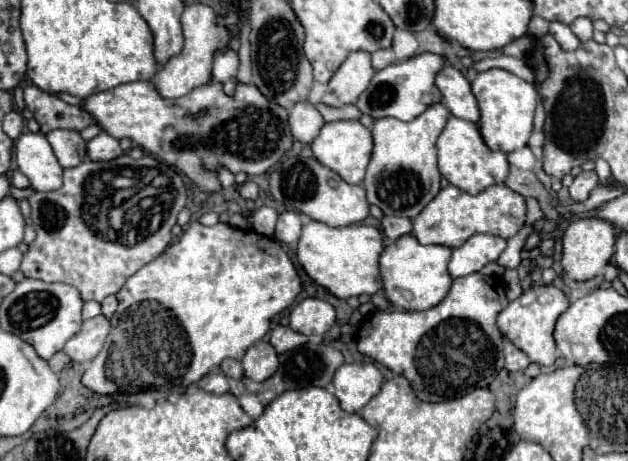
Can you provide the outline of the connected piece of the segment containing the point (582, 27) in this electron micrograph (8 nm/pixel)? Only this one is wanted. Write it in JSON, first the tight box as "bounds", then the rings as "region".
{"bounds":[570,18,594,42],"region":[[[576,18],[576,20],[570,24],[570,30],[572,30],[582,42],[586,42],[586,40],[592,38],[592,32],[594,32],[592,20],[588,20],[588,18]]]}

